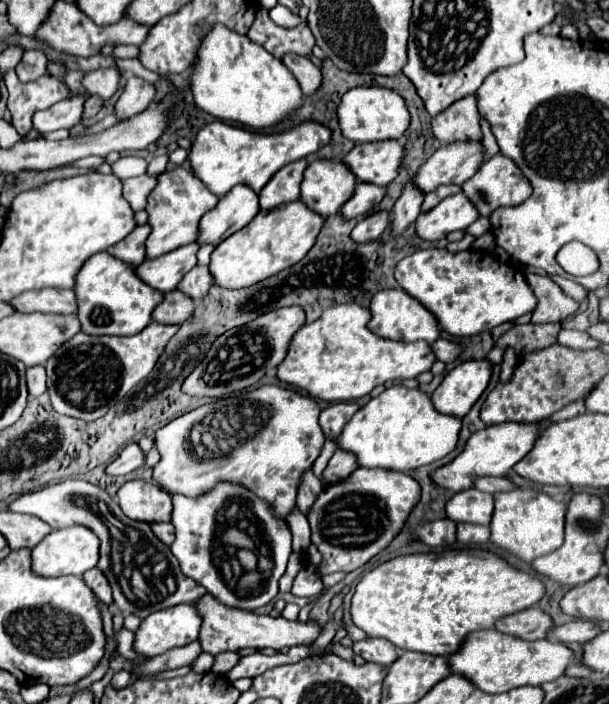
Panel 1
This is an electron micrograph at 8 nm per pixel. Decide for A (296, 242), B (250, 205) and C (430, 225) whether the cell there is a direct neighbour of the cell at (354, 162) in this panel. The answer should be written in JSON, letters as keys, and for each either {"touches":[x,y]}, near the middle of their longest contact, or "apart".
{"A":"apart","B":"apart","C":"apart"}

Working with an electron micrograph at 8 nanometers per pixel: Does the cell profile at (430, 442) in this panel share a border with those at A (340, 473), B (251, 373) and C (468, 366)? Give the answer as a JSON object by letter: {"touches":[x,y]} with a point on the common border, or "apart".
{"A":{"touches":[352,453]},"B":"apart","C":{"touches":[441,411]}}

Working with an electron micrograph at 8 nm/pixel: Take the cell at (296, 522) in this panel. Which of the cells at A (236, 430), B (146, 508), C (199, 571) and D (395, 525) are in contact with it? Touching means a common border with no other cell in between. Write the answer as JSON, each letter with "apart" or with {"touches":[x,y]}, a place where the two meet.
{"A":{"touches":[290,513]},"B":"apart","C":{"touches":[291,535]},"D":{"touches":[309,530]}}

